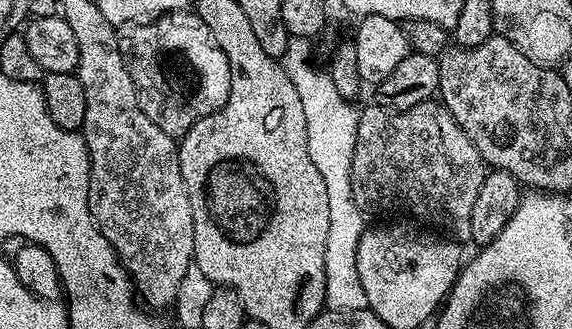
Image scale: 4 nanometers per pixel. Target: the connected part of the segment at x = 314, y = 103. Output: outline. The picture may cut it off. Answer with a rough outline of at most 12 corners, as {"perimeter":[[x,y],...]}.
{"perimeter":[[291,38],[284,72],[304,104],[308,156],[328,188],[327,310],[368,307],[352,196],[359,107]]}

